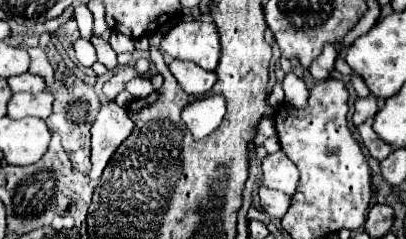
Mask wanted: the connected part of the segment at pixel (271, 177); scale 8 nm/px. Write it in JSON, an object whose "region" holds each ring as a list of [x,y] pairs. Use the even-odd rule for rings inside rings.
{"region":[[[279,149],[269,153],[263,159],[263,185],[269,189],[277,189],[285,195],[293,195],[299,181],[299,169],[293,165],[291,159]]]}

